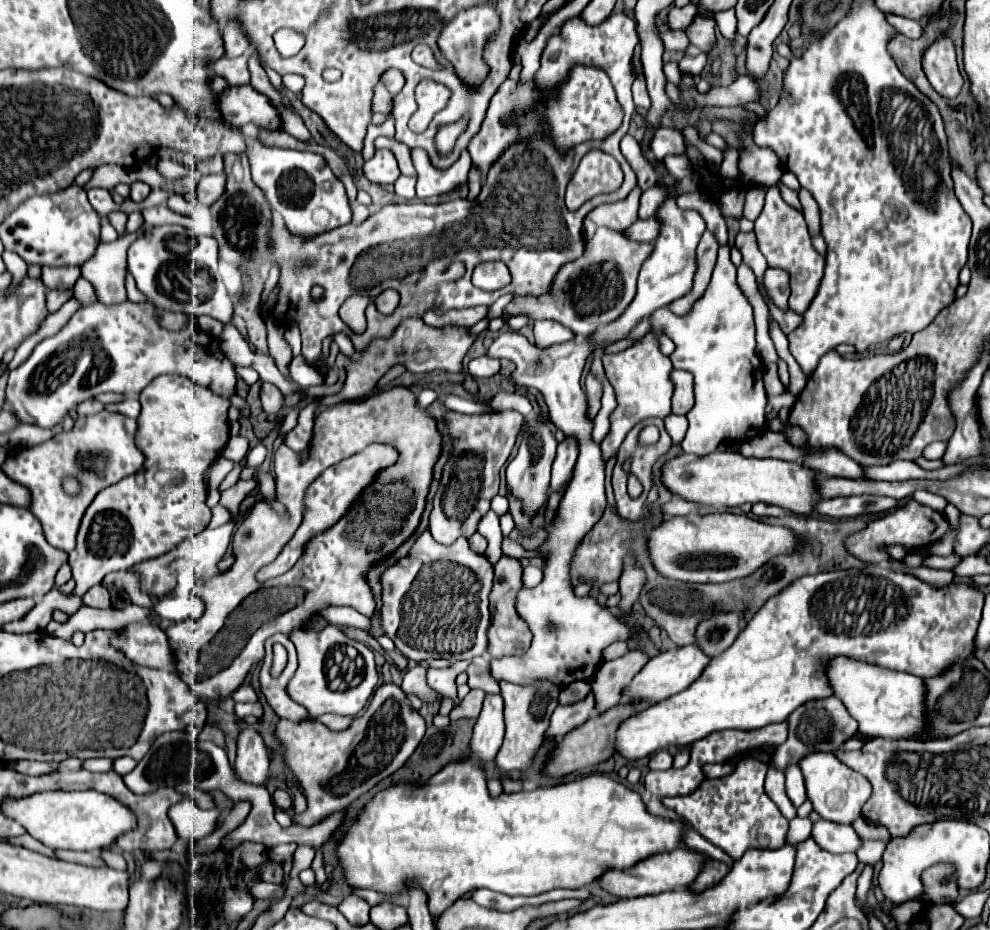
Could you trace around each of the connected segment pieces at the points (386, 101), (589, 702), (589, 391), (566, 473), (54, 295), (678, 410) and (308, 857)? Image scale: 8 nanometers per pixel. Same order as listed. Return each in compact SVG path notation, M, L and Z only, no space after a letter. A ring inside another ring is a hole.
M379 80L374 88L372 113L381 112L388 114L391 110L392 98L393 96L388 92L385 84Z
M589 694L585 700L581 700L573 706L557 706L551 716L549 728L545 732L545 740L553 740L553 742L561 740L567 732L585 724L589 720L591 712L593 712L593 694Z
M593 372L587 374L585 378L585 394L587 394L587 400L589 400L589 416L595 418L595 414L599 412L601 408L601 394L603 394L603 382L599 380L599 376L595 376Z
M565 438L557 446L557 458L553 462L553 476L551 476L551 492L559 492L571 482L575 460L577 460L577 442Z
M59 288L59 290L49 290L47 302L49 302L49 312L57 312L65 300L69 300L73 296L73 288Z
M674 369L673 384L675 384L675 392L673 392L673 398L671 398L673 414L687 414L695 404L693 376L689 376L687 371Z
M299 844L297 850L295 850L295 856L293 856L293 870L291 870L291 878L295 878L301 870L309 868L311 862L315 858L315 848L311 844Z

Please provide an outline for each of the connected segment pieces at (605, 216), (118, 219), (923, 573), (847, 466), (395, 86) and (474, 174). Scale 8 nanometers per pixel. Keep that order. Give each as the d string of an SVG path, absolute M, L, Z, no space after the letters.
M636 186L625 200L599 204L587 214L587 218L591 218L597 226L609 226L613 230L627 230L638 219L637 212L641 194L642 191Z
M113 212L113 214L109 214L109 220L111 220L111 224L115 226L115 230L119 232L119 236L123 238L127 232L125 232L125 226L127 226L127 214L123 214L123 212Z
M915 568L917 570L917 576L929 584L951 584L955 574L953 572L947 572L947 570L935 570L935 568Z
M825 452L825 456L809 456L807 466L817 470L823 476L839 476L839 478L853 478L853 480L867 480L865 470L841 452Z
M387 70L387 72L383 74L383 80L385 80L385 84L387 84L387 88L389 88L389 92L391 92L393 96L399 94L401 88L403 88L403 84L405 84L405 76L403 76L399 70Z
M471 168L471 174L469 174L469 193L466 199L474 201L481 191L481 174L477 168Z

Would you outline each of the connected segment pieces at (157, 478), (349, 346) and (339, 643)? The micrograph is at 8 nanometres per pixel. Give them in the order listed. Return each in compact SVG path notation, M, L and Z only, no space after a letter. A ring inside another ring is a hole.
M163 374L153 378L141 390L139 402L141 414L137 420L139 432L135 440L141 452L147 456L147 462L138 477L131 475L105 488L87 508L77 532L77 546L69 552L69 566L73 570L73 580L77 582L73 594L77 596L83 596L89 588L101 584L109 572L131 570L135 564L169 552L189 536L203 532L211 520L211 510L205 504L207 488L203 484L203 472L219 456L221 448L229 440L229 400L215 392L209 392L209 388L195 384L185 376Z
M336 334L331 338L327 338L323 342L323 355L326 357L326 346L330 346L330 343L335 342L340 352L349 358L355 358L356 351L354 350L353 344L348 336L344 334Z
M327 624L327 628L323 628L321 632L295 628L289 636L299 654L299 666L287 684L287 694L297 704L305 706L311 718L317 718L321 714L355 718L365 708L379 682L373 652L365 644L347 638L333 624Z

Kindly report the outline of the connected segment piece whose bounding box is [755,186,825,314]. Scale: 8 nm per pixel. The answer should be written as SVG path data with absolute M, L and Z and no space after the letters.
M771 186L767 190L765 206L763 206L759 218L755 220L755 234L759 240L759 250L767 258L767 264L773 268L783 268L789 272L789 276L791 276L789 308L797 314L803 314L809 308L813 296L817 294L817 288L819 288L819 282L823 276L825 260L811 244L811 238L807 232L807 222L805 222L803 214L797 208L783 202L777 186Z

